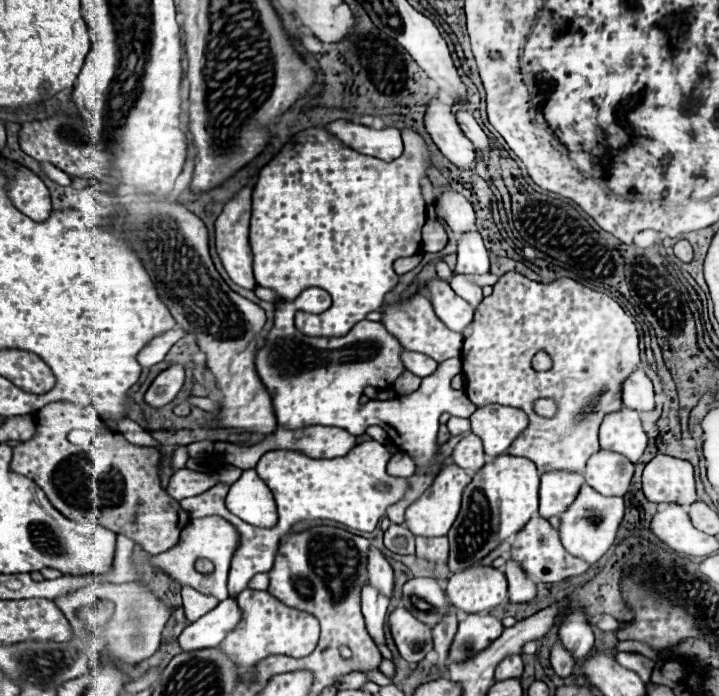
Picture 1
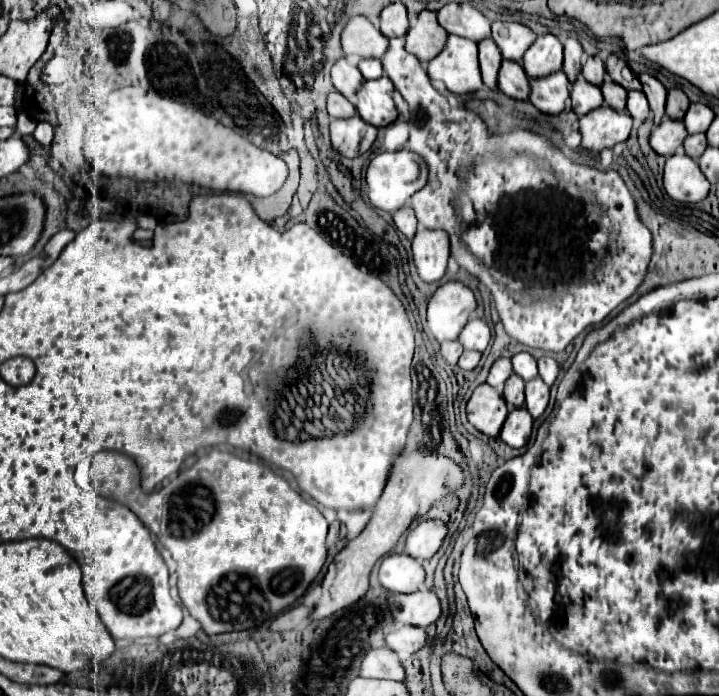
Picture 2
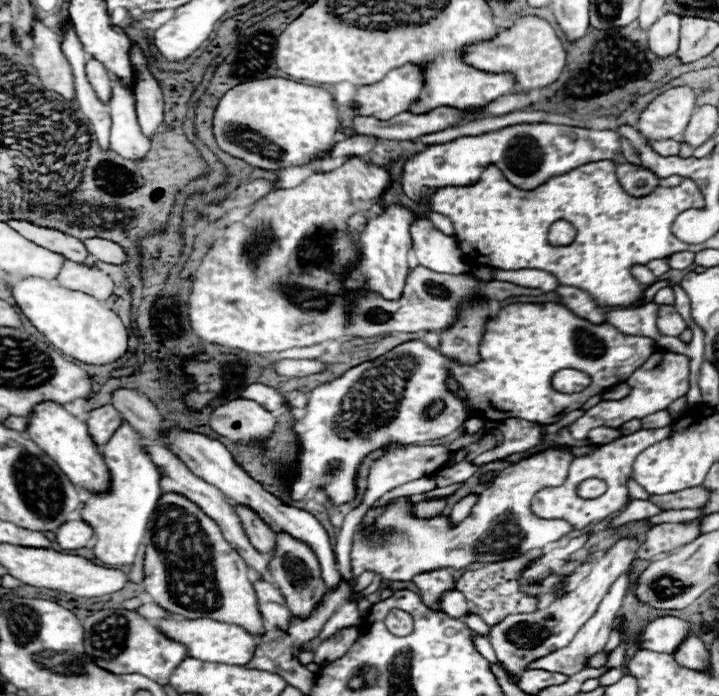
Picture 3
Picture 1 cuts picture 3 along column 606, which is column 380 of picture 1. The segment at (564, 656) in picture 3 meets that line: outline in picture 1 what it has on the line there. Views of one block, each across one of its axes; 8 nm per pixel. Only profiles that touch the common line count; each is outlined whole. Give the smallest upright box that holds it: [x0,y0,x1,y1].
[360,582,388,642]

